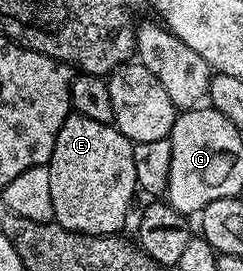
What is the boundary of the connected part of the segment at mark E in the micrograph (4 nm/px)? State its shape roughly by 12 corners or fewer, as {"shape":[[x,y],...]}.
{"shape":[[70,114],[47,165],[54,221],[109,238],[139,192],[133,141]]}

